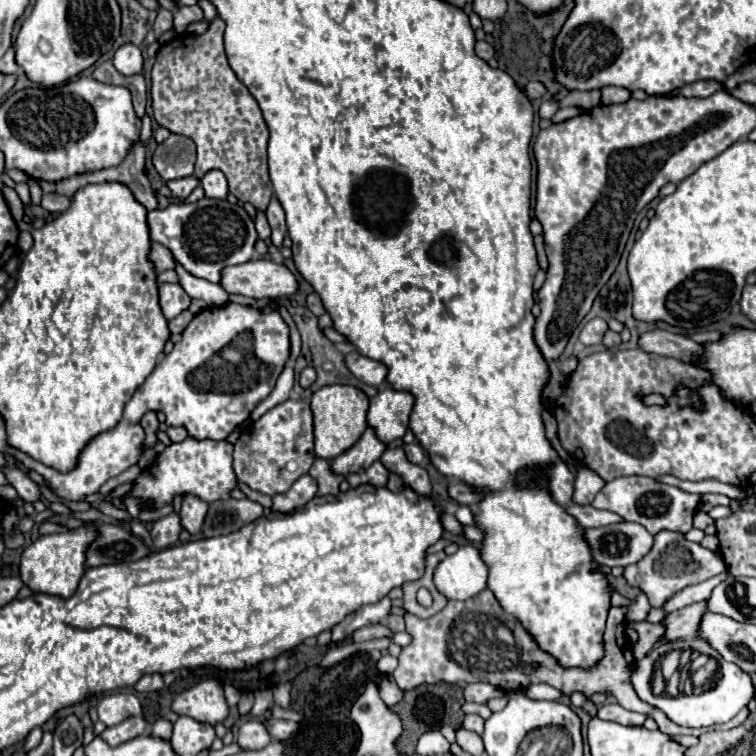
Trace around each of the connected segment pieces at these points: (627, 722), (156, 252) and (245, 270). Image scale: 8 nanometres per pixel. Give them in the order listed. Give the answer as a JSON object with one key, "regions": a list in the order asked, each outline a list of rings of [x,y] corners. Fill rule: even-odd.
{"regions":[[[[604,704],[602,708],[598,708],[598,716],[602,720],[612,720],[612,722],[618,722],[624,726],[642,726],[646,720],[644,714],[624,710],[620,704]]],[[[152,242],[150,244],[150,254],[148,254],[148,260],[154,264],[154,270],[156,272],[164,272],[164,270],[170,270],[174,268],[174,258],[172,258],[172,252],[164,246],[160,246],[158,242]]],[[[264,258],[226,266],[220,274],[220,286],[228,294],[242,294],[256,300],[292,296],[298,290],[294,274],[284,264]]]]}

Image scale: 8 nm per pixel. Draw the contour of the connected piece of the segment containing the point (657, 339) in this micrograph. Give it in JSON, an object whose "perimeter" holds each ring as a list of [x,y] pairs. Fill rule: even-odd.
{"perimeter":[[[652,330],[640,336],[640,348],[660,356],[672,356],[682,362],[696,362],[704,354],[704,346],[666,330]]]}

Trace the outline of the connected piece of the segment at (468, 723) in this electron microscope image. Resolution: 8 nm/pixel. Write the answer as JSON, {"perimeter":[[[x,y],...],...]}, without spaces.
{"perimeter":[[[468,714],[468,716],[464,718],[462,726],[464,726],[466,730],[478,732],[478,734],[482,734],[482,732],[484,732],[484,720],[482,720],[478,714]]]}

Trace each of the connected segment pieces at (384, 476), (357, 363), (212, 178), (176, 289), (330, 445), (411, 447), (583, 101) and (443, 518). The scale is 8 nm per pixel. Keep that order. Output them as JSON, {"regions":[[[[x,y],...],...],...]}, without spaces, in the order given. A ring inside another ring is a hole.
{"regions":[[[[374,462],[364,474],[350,474],[346,478],[352,488],[358,488],[360,484],[372,484],[372,486],[386,486],[388,482],[388,470],[382,466],[382,462]]],[[[350,352],[344,356],[344,362],[348,366],[348,370],[362,382],[370,384],[370,386],[378,386],[384,382],[386,378],[386,366],[382,362],[376,362],[372,358],[366,358],[358,352]]],[[[210,170],[202,180],[200,180],[206,198],[216,198],[216,200],[224,200],[228,196],[228,184],[224,174],[220,174],[220,170]]],[[[162,284],[160,286],[160,308],[168,320],[176,318],[190,306],[190,296],[180,284]]],[[[342,384],[322,386],[312,394],[310,410],[314,416],[314,452],[318,458],[332,460],[358,442],[358,438],[366,430],[368,402],[370,400],[362,390],[354,386],[342,386]]],[[[416,442],[406,444],[406,446],[404,446],[404,452],[406,452],[406,456],[408,456],[408,460],[410,460],[412,464],[420,464],[422,458],[424,458],[424,450],[422,450]]],[[[595,89],[590,92],[572,91],[559,101],[560,108],[582,107],[589,110],[601,102],[601,90]]],[[[442,512],[440,514],[440,522],[442,522],[442,528],[456,534],[456,536],[462,536],[462,526],[460,522],[456,520],[456,516],[452,512]]]]}

